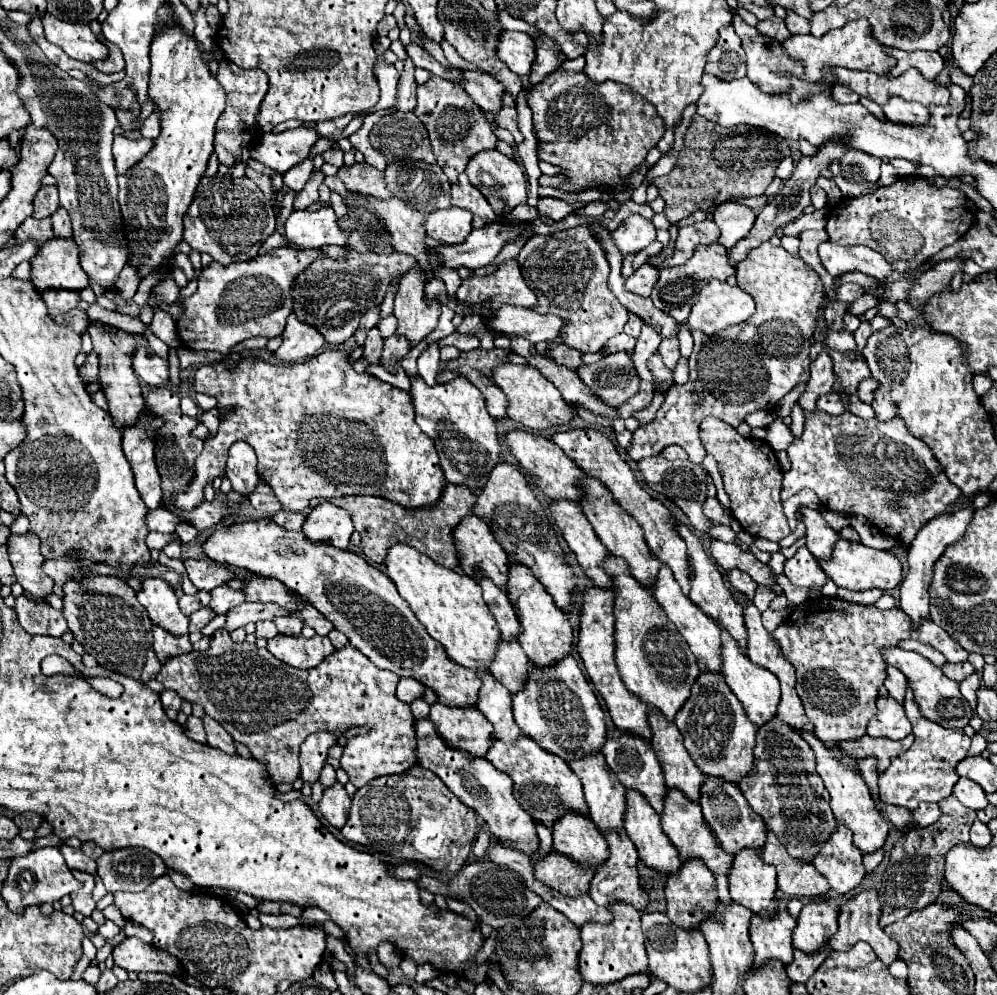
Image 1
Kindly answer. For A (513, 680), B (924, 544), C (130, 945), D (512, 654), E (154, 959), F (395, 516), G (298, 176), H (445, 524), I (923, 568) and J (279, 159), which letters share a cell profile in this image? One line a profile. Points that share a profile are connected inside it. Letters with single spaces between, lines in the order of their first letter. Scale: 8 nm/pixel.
A D
B I
C E
F H
G
J

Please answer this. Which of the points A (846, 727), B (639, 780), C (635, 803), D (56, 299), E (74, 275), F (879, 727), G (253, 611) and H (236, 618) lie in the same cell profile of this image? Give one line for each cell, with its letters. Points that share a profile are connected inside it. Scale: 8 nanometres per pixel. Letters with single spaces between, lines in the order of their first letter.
A
B
C
D
E
F
G H

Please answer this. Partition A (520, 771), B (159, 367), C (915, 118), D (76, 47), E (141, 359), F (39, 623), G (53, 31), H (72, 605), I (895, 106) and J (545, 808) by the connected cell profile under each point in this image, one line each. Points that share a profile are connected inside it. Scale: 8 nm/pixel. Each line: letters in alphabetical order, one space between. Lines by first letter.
A J
B E
C I
D G
F
H

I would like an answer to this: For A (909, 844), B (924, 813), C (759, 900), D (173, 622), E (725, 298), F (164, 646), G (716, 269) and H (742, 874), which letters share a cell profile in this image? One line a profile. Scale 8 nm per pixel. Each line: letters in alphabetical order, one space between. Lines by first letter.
A
B
C H
D
E
F
G

